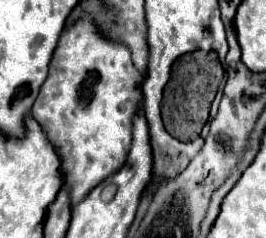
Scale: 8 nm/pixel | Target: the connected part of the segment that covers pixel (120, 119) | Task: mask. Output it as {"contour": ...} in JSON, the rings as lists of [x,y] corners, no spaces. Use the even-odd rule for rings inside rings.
{"contour":[[[80,18],[62,32],[50,62],[50,74],[42,84],[38,102],[34,102],[32,116],[60,158],[60,172],[64,178],[62,188],[70,188],[72,208],[78,206],[78,202],[82,202],[82,198],[86,198],[98,184],[102,184],[104,178],[112,176],[124,166],[132,144],[132,118],[138,112],[144,96],[142,84],[144,78],[134,68],[130,50],[126,50],[126,46],[118,46],[116,42],[106,42],[94,30],[90,18]]]}

